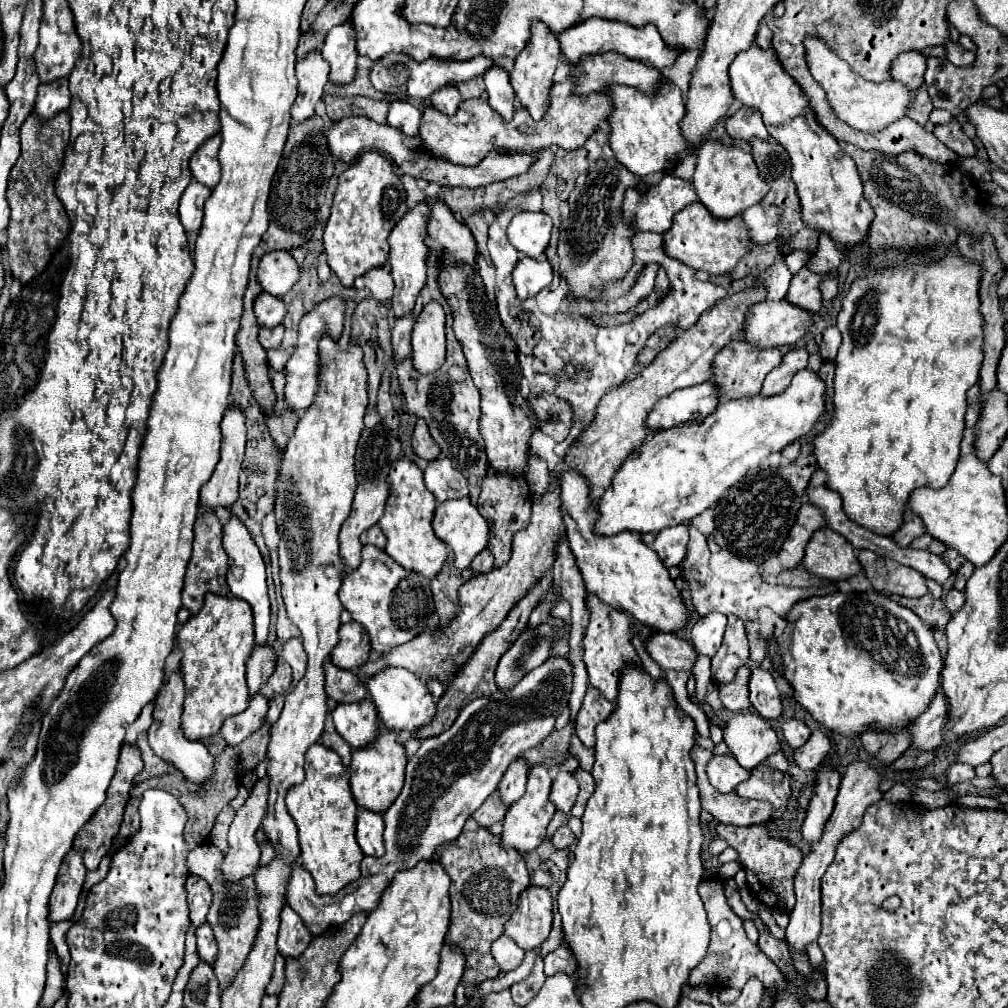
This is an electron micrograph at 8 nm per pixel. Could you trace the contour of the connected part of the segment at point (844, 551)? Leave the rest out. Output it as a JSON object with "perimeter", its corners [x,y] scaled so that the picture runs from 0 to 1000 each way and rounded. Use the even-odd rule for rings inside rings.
{"perimeter":[[[824,524],[809,528],[809,532],[803,536],[799,544],[797,560],[805,569],[828,577],[844,575],[856,565],[854,558],[846,548],[844,538]]]}

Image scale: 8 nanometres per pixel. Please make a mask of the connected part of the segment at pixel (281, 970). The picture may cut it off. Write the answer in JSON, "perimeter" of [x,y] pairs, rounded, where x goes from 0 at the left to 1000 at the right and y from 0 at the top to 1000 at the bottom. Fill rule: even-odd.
{"perimeter":[[[277,946],[275,948],[275,954],[273,954],[273,964],[271,964],[271,970],[265,978],[265,986],[271,986],[271,988],[277,988],[277,984],[281,982],[283,978],[283,950]]]}

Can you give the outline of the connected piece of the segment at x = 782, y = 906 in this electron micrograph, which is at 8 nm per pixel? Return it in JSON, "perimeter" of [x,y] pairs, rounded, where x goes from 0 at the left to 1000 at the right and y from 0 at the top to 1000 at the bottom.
{"perimeter":[[[713,817],[711,827],[713,827],[713,831],[719,831],[723,835],[723,839],[733,845],[733,855],[739,859],[739,865],[741,865],[743,883],[747,881],[747,887],[761,899],[765,899],[769,903],[785,905],[785,901],[789,899],[787,873],[789,873],[789,867],[797,853],[795,843],[785,839],[781,833],[765,831],[757,817],[733,819],[733,821],[723,819],[723,817]]]}

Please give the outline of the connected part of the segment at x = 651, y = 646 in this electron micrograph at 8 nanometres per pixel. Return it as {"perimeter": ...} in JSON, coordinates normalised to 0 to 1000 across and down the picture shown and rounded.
{"perimeter":[[[652,627],[642,635],[642,647],[658,665],[680,665],[688,671],[688,659],[691,655],[691,645],[684,635]]]}

